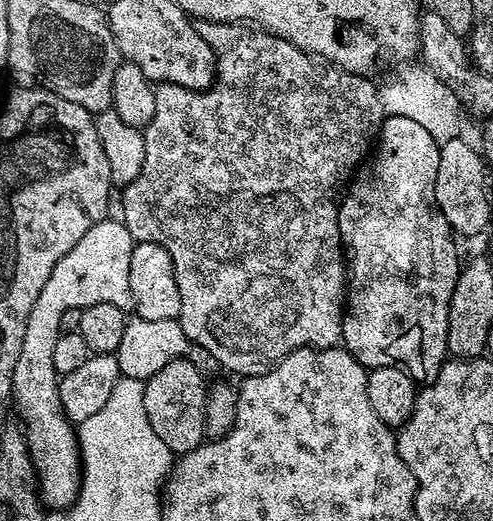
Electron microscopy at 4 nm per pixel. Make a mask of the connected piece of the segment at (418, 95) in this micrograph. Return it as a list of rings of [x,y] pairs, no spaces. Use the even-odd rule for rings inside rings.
[[[403,64],[392,78],[387,78],[379,86],[379,99],[384,115],[406,116],[421,124],[421,128],[427,129],[429,136],[440,144],[448,142],[450,138],[460,137],[459,114],[461,107],[457,96],[449,92],[449,88],[431,70],[422,64]]]

